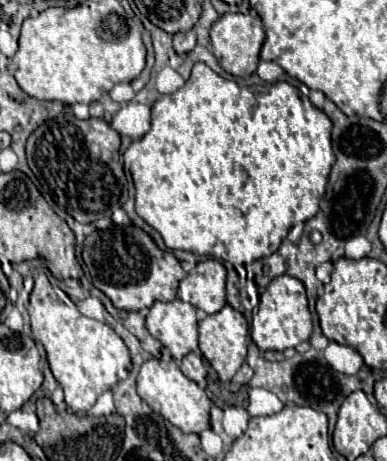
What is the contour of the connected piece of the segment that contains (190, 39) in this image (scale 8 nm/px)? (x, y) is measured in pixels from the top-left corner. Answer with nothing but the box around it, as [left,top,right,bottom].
[173,29,197,57]

